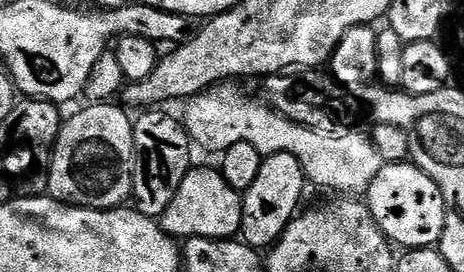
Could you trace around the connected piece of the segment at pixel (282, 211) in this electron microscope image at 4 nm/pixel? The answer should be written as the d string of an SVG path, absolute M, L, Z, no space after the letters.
M271 154L262 157L259 176L255 176L251 188L247 188L243 192L241 199L243 204L243 220L241 221L240 241L244 242L247 246L252 246L258 252L272 247L273 243L280 240L281 234L289 227L290 222L297 217L302 209L301 197L305 194L305 186L307 187L307 179L303 168L299 164L299 160L295 156L290 154Z

